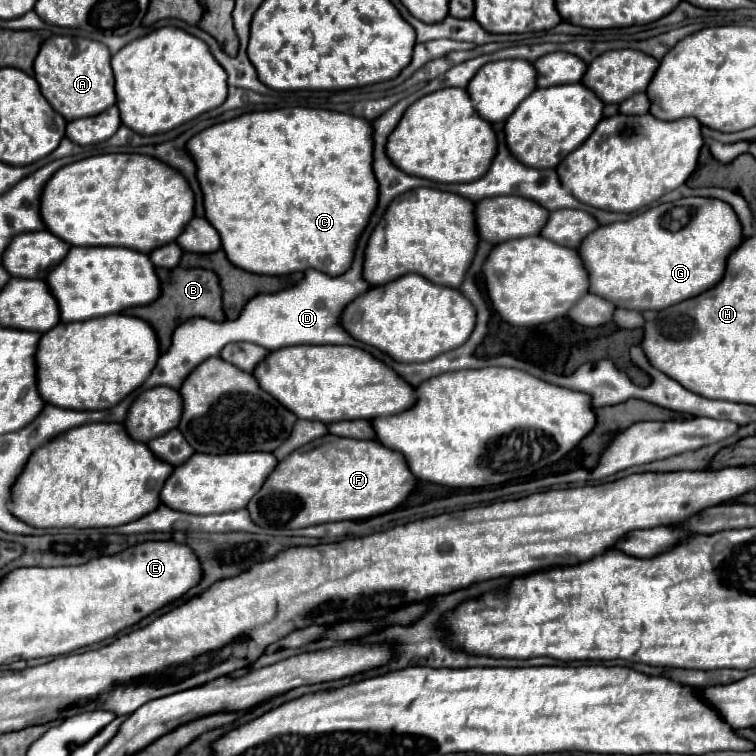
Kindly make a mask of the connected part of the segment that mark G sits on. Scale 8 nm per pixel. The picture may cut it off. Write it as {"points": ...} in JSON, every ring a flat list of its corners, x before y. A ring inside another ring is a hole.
{"points":[[680,198,670,204,658,204,644,214,638,214,626,222,614,222,600,226,590,238,582,242,580,256,590,272,590,292,600,294,618,308,630,310,664,310,676,302,684,302,710,290,724,278,726,260,744,240,742,224,726,202,716,198]]}

